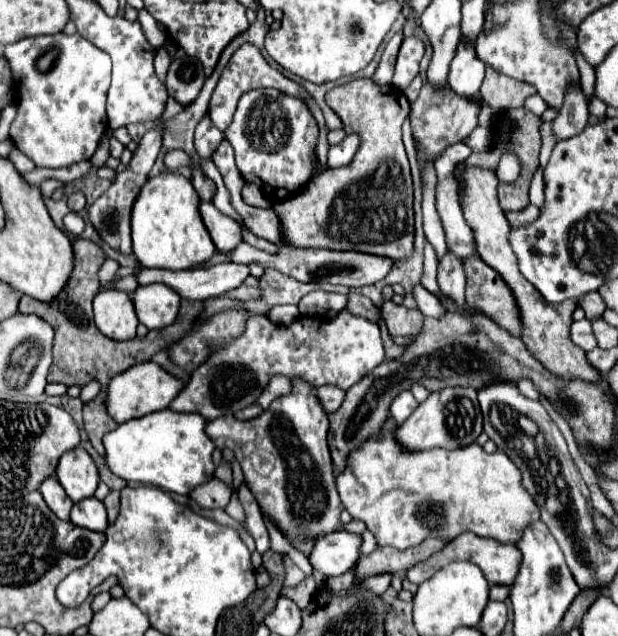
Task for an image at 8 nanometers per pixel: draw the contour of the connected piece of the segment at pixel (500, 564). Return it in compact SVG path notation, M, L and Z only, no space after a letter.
M465 532L465 534L457 536L457 538L453 538L451 542L447 542L447 546L445 546L443 550L439 550L437 554L433 554L431 558L427 558L425 562L413 566L413 568L407 572L405 578L411 580L411 582L415 582L415 584L421 584L421 582L425 582L427 578L431 578L431 574L435 574L443 564L449 564L449 562L453 562L453 560L469 560L469 562L477 564L477 566L483 570L483 574L485 574L485 578L487 578L489 584L505 584L505 586L509 586L509 584L515 580L517 572L519 572L521 552L519 552L519 548L517 548L515 544L511 544L511 542L503 544L503 542L497 542L497 540L491 540L491 538L481 538L481 536L473 534L473 532Z

